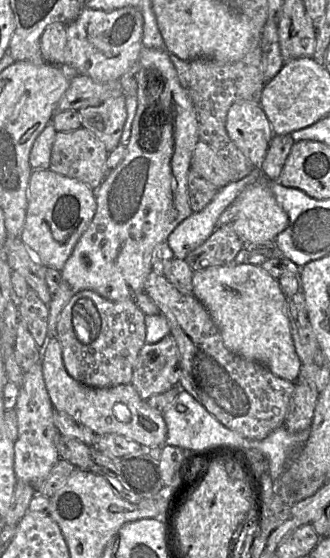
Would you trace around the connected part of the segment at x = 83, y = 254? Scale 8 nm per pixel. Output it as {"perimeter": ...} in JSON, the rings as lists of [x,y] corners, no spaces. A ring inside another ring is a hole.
{"perimeter":[[[142,47],[138,56],[138,62],[140,63],[137,87],[138,105],[131,126],[131,134],[125,146],[125,154],[118,166],[113,170],[108,171],[106,177],[104,178],[100,186],[95,190],[96,211],[94,217],[91,220],[87,229],[77,241],[76,245],[72,250],[71,255],[67,259],[63,269],[60,271],[60,285],[56,293],[52,295],[51,301],[48,304],[49,318],[46,343],[48,343],[51,338],[57,337],[57,322],[61,311],[63,307],[68,303],[68,301],[78,292],[83,290],[90,290],[110,301],[122,301],[126,299],[134,300],[137,294],[143,292],[146,279],[148,275],[152,272],[151,257],[154,248],[159,243],[167,242],[168,236],[176,228],[176,226],[184,219],[189,217],[192,213],[188,199],[187,178],[188,173],[191,169],[191,158],[193,155],[193,151],[199,141],[199,132],[197,116],[192,105],[189,93],[187,89],[181,86],[176,69],[173,63],[171,62],[170,53],[166,49],[153,49]]]}

